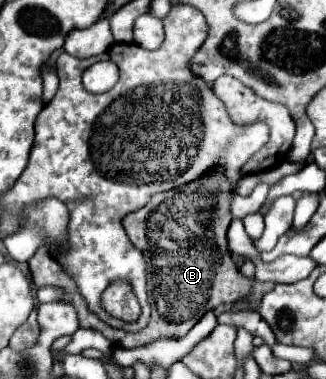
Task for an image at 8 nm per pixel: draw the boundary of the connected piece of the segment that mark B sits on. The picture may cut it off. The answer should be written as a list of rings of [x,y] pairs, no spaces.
[[[214,166],[208,174],[194,180],[192,184],[154,194],[144,208],[124,218],[124,228],[130,240],[134,242],[134,246],[140,246],[140,252],[146,258],[166,256],[164,258],[166,266],[146,266],[152,316],[148,326],[140,332],[120,330],[118,334],[118,330],[106,326],[100,318],[96,318],[96,314],[90,314],[90,310],[86,310],[82,294],[78,294],[78,286],[70,276],[66,276],[66,272],[60,266],[56,266],[54,258],[46,252],[46,248],[40,248],[36,258],[28,262],[32,270],[32,280],[38,288],[40,286],[62,288],[66,292],[64,302],[74,304],[78,310],[80,328],[92,328],[102,332],[114,346],[136,348],[164,336],[180,338],[196,322],[200,322],[202,314],[218,308],[220,304],[234,304],[250,290],[250,282],[238,274],[228,248],[228,226],[232,222],[230,202],[234,194],[236,190],[232,182],[226,178],[222,166]]]

